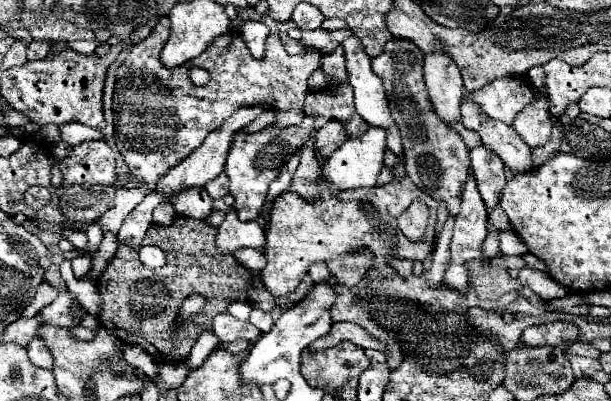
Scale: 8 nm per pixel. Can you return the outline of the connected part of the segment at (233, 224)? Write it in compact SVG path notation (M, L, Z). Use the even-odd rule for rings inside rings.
M212 211L212 215L206 219L208 225L218 227L216 235L216 247L224 255L234 255L238 249L252 247L260 253L266 251L265 232L257 221L240 221L236 211L228 211L224 217L218 211ZM220 219L224 219L220 223Z

